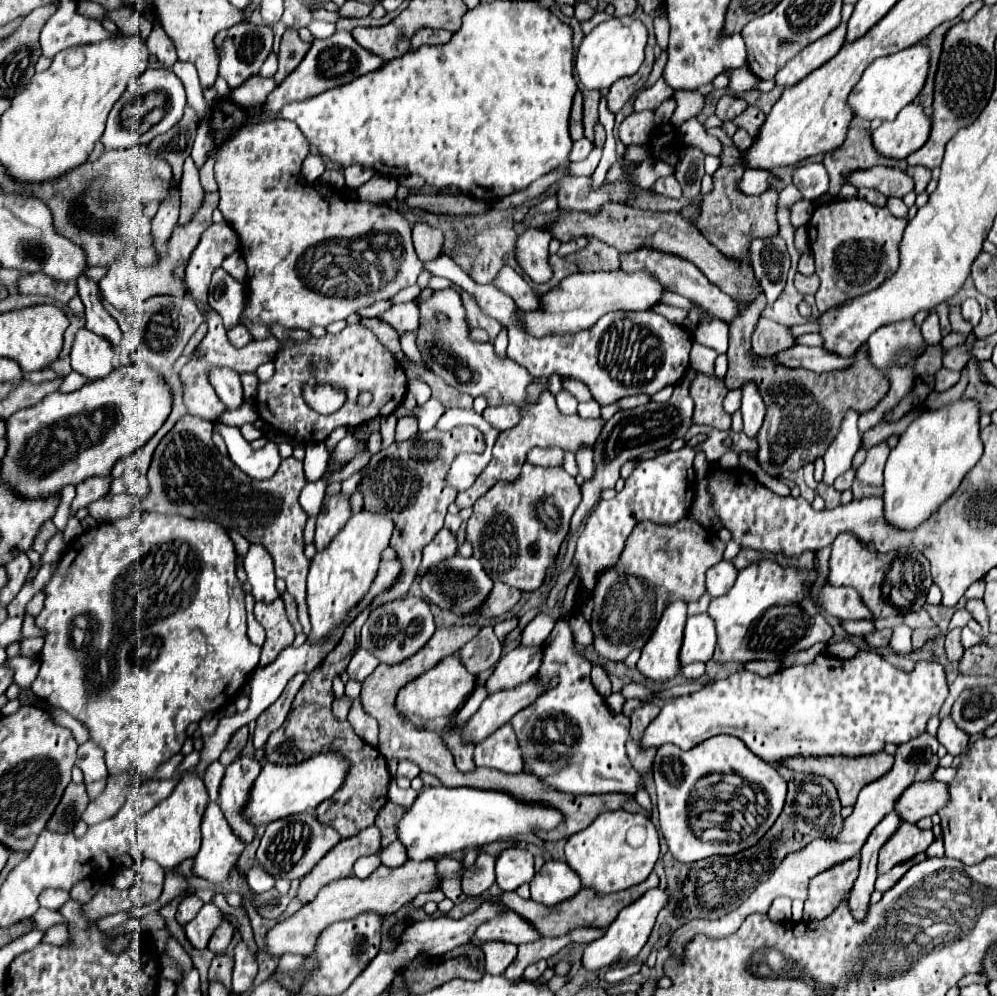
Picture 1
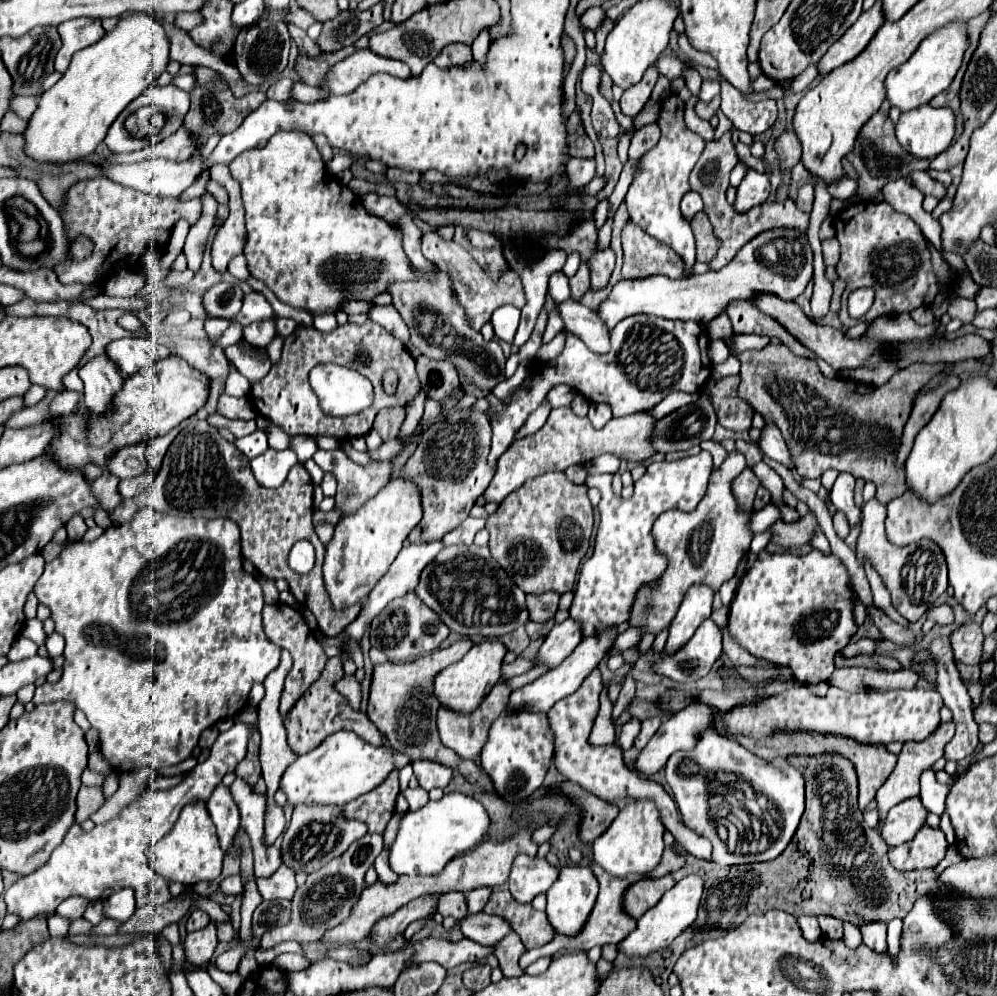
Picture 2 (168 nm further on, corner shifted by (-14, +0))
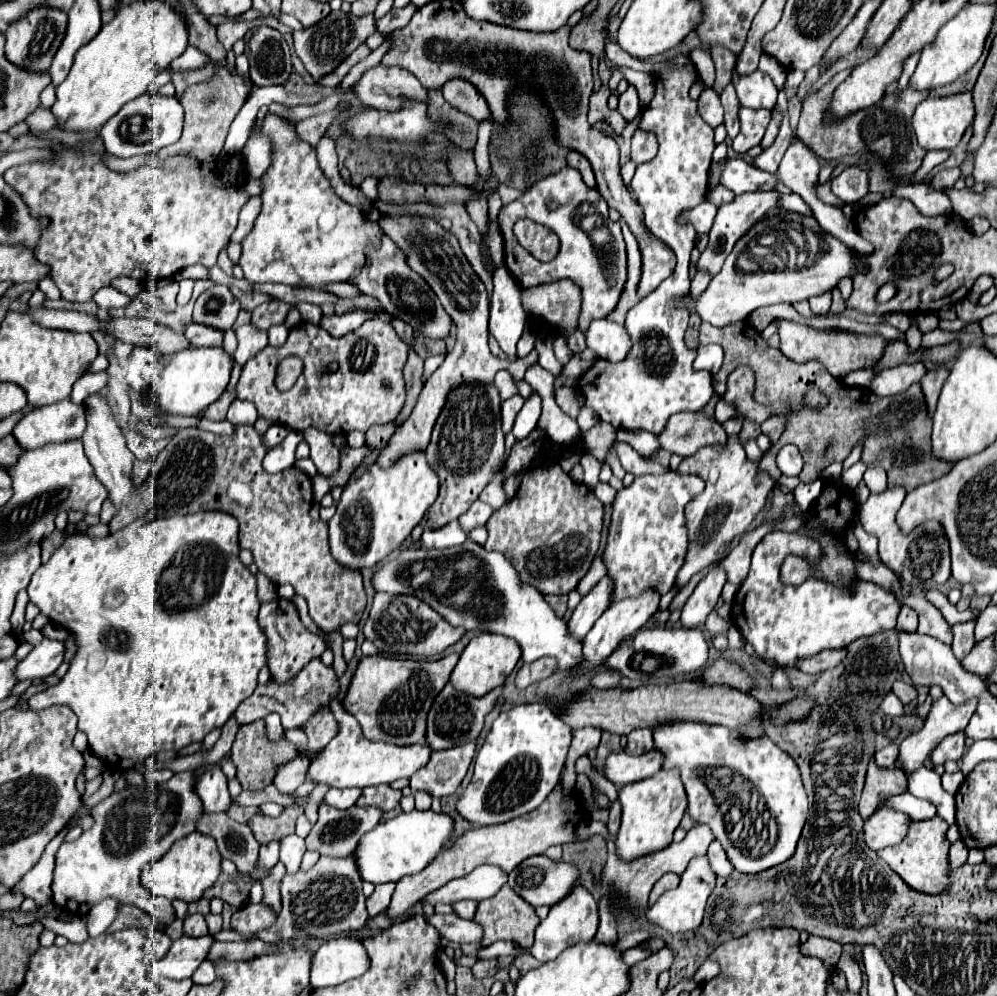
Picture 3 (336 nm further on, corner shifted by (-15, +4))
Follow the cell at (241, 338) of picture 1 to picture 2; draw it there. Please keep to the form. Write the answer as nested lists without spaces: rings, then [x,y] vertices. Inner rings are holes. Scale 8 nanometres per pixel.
[[[272,320],[254,322],[254,324],[244,326],[244,340],[250,342],[252,346],[256,346],[256,348],[268,346],[274,336],[276,336],[276,332],[274,332],[274,322]]]

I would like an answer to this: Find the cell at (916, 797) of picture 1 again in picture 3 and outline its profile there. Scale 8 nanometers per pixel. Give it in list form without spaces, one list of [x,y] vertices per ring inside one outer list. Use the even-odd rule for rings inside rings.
[[[881,808],[863,824],[863,840],[871,850],[895,846],[907,834],[909,822],[911,820],[907,814],[893,808]]]

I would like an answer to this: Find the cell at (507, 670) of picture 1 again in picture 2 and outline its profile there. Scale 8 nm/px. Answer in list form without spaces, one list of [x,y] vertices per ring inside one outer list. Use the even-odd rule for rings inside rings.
[[[568,618],[550,630],[546,640],[538,648],[532,664],[534,666],[546,666],[548,670],[556,668],[566,656],[572,654],[572,650],[578,646],[580,640],[582,640],[582,632],[580,632],[578,622]]]

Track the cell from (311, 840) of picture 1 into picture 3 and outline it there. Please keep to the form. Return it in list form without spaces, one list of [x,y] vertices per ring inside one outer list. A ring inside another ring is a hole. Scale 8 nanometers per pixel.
[[[321,802],[319,806],[319,820],[317,824],[311,828],[311,834],[305,838],[305,844],[307,844],[307,850],[317,850],[319,854],[323,856],[339,856],[339,858],[345,858],[345,856],[351,856],[359,838],[373,830],[379,820],[383,816],[383,810],[379,808],[359,808],[359,806],[353,806],[351,810],[335,810],[333,806]]]

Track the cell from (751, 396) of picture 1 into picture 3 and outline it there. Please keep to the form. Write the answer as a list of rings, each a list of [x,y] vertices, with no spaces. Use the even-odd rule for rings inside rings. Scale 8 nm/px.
[[[783,446],[777,454],[777,466],[783,476],[799,476],[803,468],[803,458],[795,446]]]

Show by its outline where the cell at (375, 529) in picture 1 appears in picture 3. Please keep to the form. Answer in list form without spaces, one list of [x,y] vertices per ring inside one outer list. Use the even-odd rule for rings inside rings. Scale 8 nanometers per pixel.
[[[415,450],[407,452],[401,458],[397,458],[391,466],[383,468],[377,462],[371,464],[363,472],[363,476],[351,480],[341,494],[341,500],[337,504],[335,516],[329,520],[329,544],[331,544],[331,554],[333,558],[347,568],[365,568],[365,566],[375,566],[383,558],[387,558],[395,548],[401,546],[401,542],[411,534],[411,530],[421,522],[425,510],[435,502],[439,492],[439,478],[431,470],[425,458],[425,450]]]

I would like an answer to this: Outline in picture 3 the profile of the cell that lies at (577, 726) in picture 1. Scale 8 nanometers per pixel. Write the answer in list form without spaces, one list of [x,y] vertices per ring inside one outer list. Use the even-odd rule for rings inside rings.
[[[719,840],[711,842],[711,846],[709,846],[709,850],[707,850],[707,856],[709,856],[711,868],[715,870],[715,874],[717,874],[717,876],[723,876],[723,878],[727,878],[727,874],[731,874],[731,872],[735,870],[735,868],[733,868],[733,864],[729,862],[729,858],[727,858],[725,850],[721,848]]]

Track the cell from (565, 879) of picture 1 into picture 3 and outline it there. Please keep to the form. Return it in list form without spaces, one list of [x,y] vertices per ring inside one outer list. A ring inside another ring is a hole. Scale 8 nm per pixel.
[[[575,886],[575,890],[563,902],[555,904],[549,910],[549,916],[545,920],[541,920],[541,924],[537,926],[537,932],[535,932],[535,942],[525,952],[529,952],[539,962],[549,962],[549,960],[555,960],[565,948],[573,946],[577,942],[593,940],[597,928],[599,928],[597,902],[593,900],[593,896],[583,886]]]

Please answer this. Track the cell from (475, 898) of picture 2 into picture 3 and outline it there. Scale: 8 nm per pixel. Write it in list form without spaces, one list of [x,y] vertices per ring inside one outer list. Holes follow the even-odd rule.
[[[461,900],[461,902],[453,904],[453,912],[463,920],[473,920],[475,908],[477,908],[477,902],[473,902],[473,900]]]

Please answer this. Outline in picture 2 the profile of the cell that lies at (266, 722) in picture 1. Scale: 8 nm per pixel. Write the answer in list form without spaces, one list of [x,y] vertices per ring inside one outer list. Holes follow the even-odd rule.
[[[280,602],[278,604],[266,604],[262,616],[264,616],[264,632],[266,632],[266,636],[274,644],[290,650],[292,660],[294,660],[294,666],[292,666],[290,674],[286,676],[282,698],[280,698],[280,714],[282,714],[282,718],[286,718],[286,714],[292,710],[294,702],[298,702],[298,696],[302,696],[304,690],[310,688],[310,684],[314,680],[318,680],[318,674],[322,674],[328,656],[324,654],[324,650],[318,644],[318,640],[310,634],[310,628],[304,622],[302,614],[298,610],[294,610],[292,606],[286,606],[286,604],[280,604]]]

